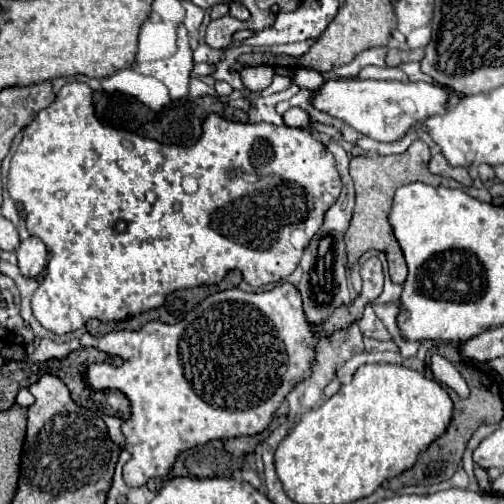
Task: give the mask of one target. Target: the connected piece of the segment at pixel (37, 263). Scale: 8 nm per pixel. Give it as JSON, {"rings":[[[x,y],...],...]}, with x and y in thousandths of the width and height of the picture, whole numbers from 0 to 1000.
{"rings":[[[58,468],[54,476],[42,480],[42,488],[34,492],[34,512],[38,512],[38,532],[42,544],[69,552],[73,544],[81,544],[81,536],[89,532],[89,508],[93,508],[93,492],[85,484],[85,476],[77,476],[73,468]]]}

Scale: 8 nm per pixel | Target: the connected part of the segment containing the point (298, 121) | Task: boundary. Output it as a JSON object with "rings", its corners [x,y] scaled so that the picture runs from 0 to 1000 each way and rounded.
{"rings":[[[577,214],[577,218],[569,218],[569,222],[562,226],[562,238],[565,238],[565,246],[577,250],[577,254],[605,254],[605,250],[617,246],[617,230],[613,230],[605,218],[597,218],[597,214]]]}

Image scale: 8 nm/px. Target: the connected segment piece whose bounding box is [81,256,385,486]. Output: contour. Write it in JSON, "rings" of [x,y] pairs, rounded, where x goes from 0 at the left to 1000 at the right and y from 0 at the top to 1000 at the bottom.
{"rings":[[[748,508],[732,512],[716,528],[716,556],[720,571],[696,603],[669,611],[653,635],[633,647],[609,643],[601,627],[597,587],[593,575],[573,563],[558,560],[534,579],[498,583],[474,571],[458,571],[446,579],[431,579],[411,587],[391,611],[379,615],[379,627],[367,639],[351,643],[323,643],[323,639],[296,639],[272,659],[240,655],[216,659],[200,671],[181,663],[165,663],[165,687],[185,690],[248,690],[264,698],[264,706],[248,706],[240,726],[220,722],[181,722],[173,734],[173,762],[185,774],[240,774],[260,798],[260,825],[248,833],[248,893],[260,897],[260,913],[248,925],[252,960],[256,964],[284,964],[296,948],[331,944],[351,913],[351,905],[383,885],[407,881],[427,869],[466,869],[466,865],[502,865],[522,857],[538,833],[562,790],[577,778],[577,750],[617,742],[617,726],[625,718],[625,659],[637,667],[657,667],[665,655],[688,655],[696,643],[712,639],[720,627],[724,603],[740,599],[760,579],[760,528]]]}

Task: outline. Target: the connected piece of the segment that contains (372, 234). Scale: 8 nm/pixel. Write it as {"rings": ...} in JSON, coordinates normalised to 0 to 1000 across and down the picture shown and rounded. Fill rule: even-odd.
{"rings":[[[823,278],[808,302],[800,306],[780,306],[780,310],[748,310],[748,313],[732,313],[732,310],[704,310],[696,313],[692,325],[692,345],[704,361],[704,417],[700,417],[700,433],[696,433],[696,448],[685,460],[685,484],[688,484],[688,512],[692,512],[692,528],[700,528],[716,504],[724,504],[728,496],[756,496],[768,504],[772,516],[772,540],[776,540],[776,556],[784,563],[800,563],[808,552],[808,520],[800,512],[800,500],[780,468],[780,452],[772,444],[772,421],[776,421],[776,401],[780,401],[780,385],[792,369],[815,365],[815,361],[843,361],[855,369],[871,369],[879,361],[875,349],[863,349],[851,341],[847,325],[851,325],[851,290],[839,278]]]}

